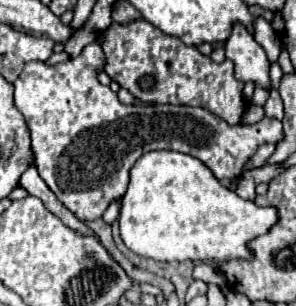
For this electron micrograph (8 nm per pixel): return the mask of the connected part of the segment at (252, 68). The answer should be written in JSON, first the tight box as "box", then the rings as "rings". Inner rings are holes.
{"box":[224,24,270,88],"rings":[[[232,24],[232,34],[224,44],[226,58],[234,62],[236,78],[242,82],[256,82],[256,86],[270,88],[270,62],[264,48],[254,40],[244,24]]]}

